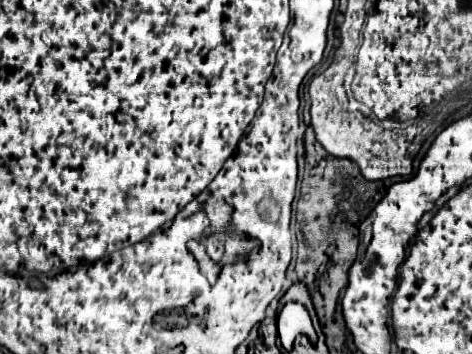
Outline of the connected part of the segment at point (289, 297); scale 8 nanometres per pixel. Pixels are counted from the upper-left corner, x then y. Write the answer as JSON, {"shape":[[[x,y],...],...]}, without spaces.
{"shape":[[[293,284],[289,290],[287,290],[287,294],[283,296],[283,306],[285,304],[289,304],[289,302],[299,302],[299,304],[303,304],[305,308],[307,308],[307,312],[309,314],[315,314],[315,310],[313,310],[313,304],[311,304],[311,298],[309,298],[309,292],[307,292],[307,288],[305,288],[305,284]]]}

